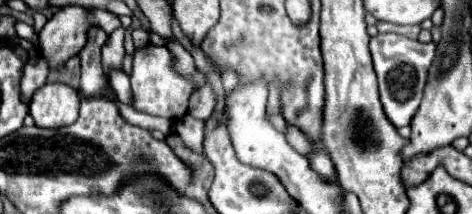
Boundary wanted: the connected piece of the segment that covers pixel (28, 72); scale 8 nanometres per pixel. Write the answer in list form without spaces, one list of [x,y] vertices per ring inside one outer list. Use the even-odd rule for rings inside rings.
[[[36,56],[26,63],[24,69],[20,89],[22,100],[29,103],[33,92],[46,83],[49,65],[42,57]]]

